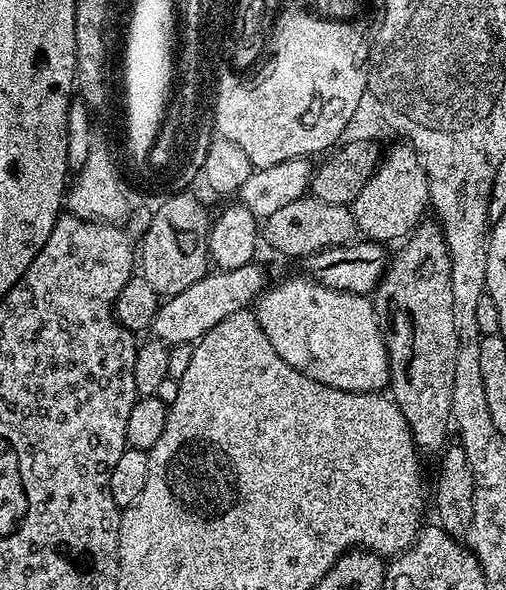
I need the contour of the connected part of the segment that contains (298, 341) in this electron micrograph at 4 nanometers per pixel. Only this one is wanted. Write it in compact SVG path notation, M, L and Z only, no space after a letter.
M313 278L287 279L264 290L254 308L269 345L305 377L342 391L379 393L390 384L390 359L367 295L334 291Z

